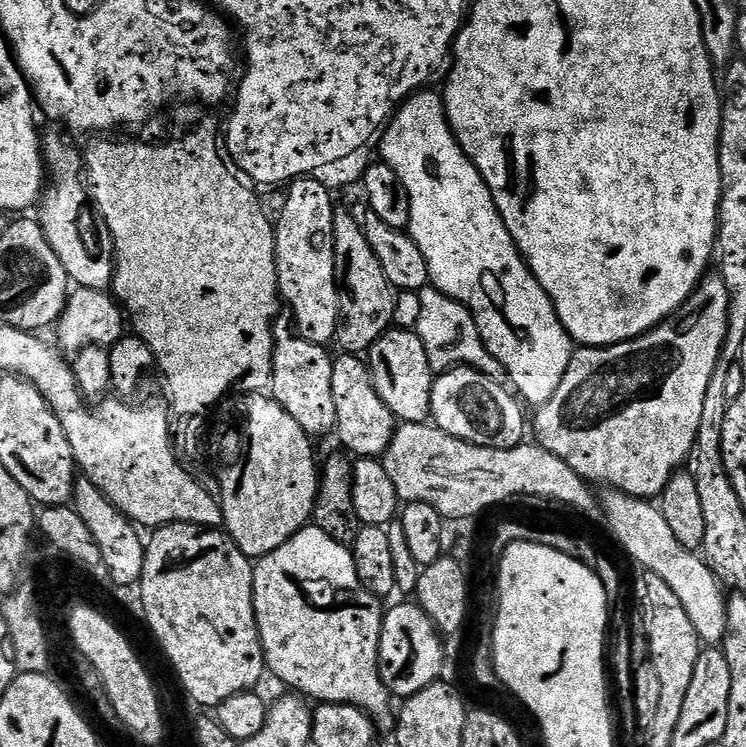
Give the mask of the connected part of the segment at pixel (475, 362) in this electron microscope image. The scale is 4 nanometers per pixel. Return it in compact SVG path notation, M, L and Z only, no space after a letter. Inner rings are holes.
M430 284L420 289L419 301L421 313L419 314L418 326L414 330L422 338L434 376L448 372L454 367L465 366L475 369L476 372L486 374L487 377L503 388L508 388L511 385L508 371L490 354L485 343L482 342L477 323L474 322L468 308L442 294Z

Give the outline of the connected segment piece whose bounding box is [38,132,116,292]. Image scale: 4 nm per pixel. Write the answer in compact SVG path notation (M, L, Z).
M52 132L43 137L42 151L50 179L39 201L38 219L42 226L42 234L46 234L46 242L50 242L50 250L58 254L58 262L62 262L62 270L66 270L69 281L76 288L108 292L112 287L112 273L116 251L112 245L112 235L102 223L89 203L90 196L86 191L86 180L82 173L86 168L86 160L68 140L63 140L58 133Z

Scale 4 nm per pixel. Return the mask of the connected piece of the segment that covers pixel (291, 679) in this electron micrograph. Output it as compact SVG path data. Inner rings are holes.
M305 526L293 534L278 550L255 561L254 610L260 631L267 671L285 684L285 689L312 702L353 704L372 717L377 729L391 729L394 703L388 687L382 682L378 666L378 646L386 611L381 597L370 594L358 582L351 547L334 542L321 528Z

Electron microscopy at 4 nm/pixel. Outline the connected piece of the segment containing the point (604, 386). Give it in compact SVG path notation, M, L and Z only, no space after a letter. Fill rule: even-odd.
M719 274L705 275L704 279L697 284L690 298L677 312L672 313L668 319L663 320L656 328L643 332L640 336L635 336L632 340L623 340L621 344L610 344L606 348L589 348L580 346L572 353L572 361L562 378L562 386L554 390L554 398L550 402L539 405L536 416L536 436L535 443L541 448L550 450L570 470L574 470L583 480L596 484L606 485L609 489L624 492L628 496L641 498L656 498L661 495L667 483L670 482L673 475L685 467L687 460L693 455L698 438L698 425L702 422L702 405L706 402L706 389L710 386L710 378L714 378L714 370L718 362L725 355L724 343L730 339L728 330L728 291L726 282Z

